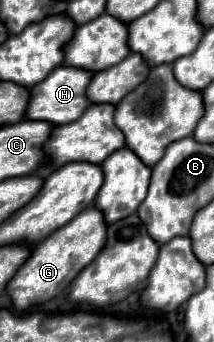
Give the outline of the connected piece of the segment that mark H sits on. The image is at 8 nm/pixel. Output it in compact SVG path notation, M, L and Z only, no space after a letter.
M69 65L57 67L51 75L47 75L31 89L31 101L25 117L35 121L49 121L53 125L65 125L69 121L75 121L89 105L89 99L85 97L85 85L89 85L89 77L93 77L93 71L85 73L85 69L69 69Z

